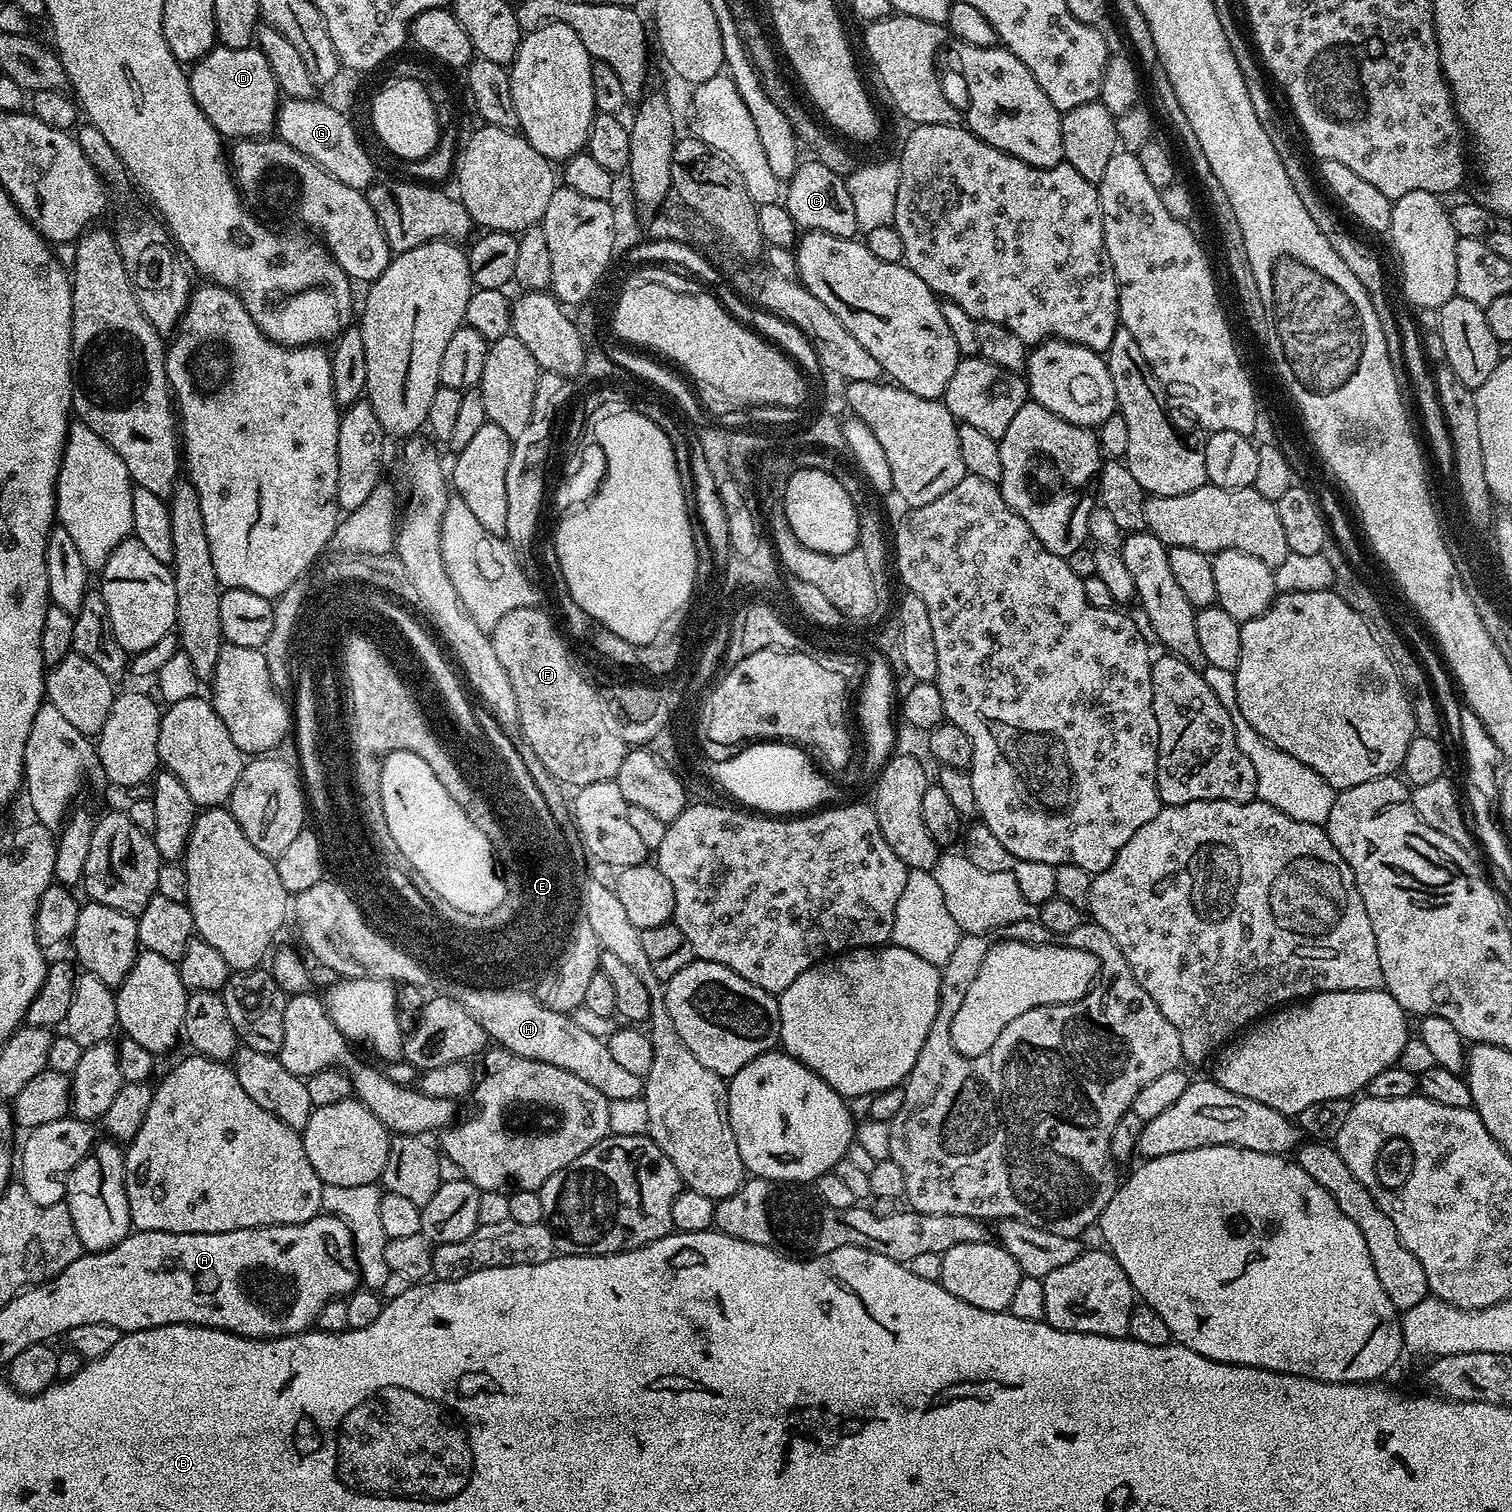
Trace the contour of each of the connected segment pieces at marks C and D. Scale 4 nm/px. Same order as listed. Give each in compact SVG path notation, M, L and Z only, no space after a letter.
M808 158L800 162L793 176L786 181L786 187L782 192L782 203L786 210L790 210L790 218L794 218L797 229L804 232L821 232L822 234L834 234L838 238L853 239L860 232L858 218L854 218L854 198L850 198L850 190L845 177L824 166L822 162L815 158Z
M223 46L213 48L212 51L207 52L201 60L197 60L191 65L190 71L188 72L188 85L194 94L194 102L198 102L198 106L202 110L202 114L206 114L206 118L210 118L210 122L214 126L214 130L218 130L221 137L229 138L228 136L232 136L231 139L233 141L251 140L253 138L267 137L269 133L275 129L276 109L279 108L282 103L282 93L274 76L274 70L270 68L270 62L266 58L266 54L261 52L259 48L255 46L251 48L226 48Z

